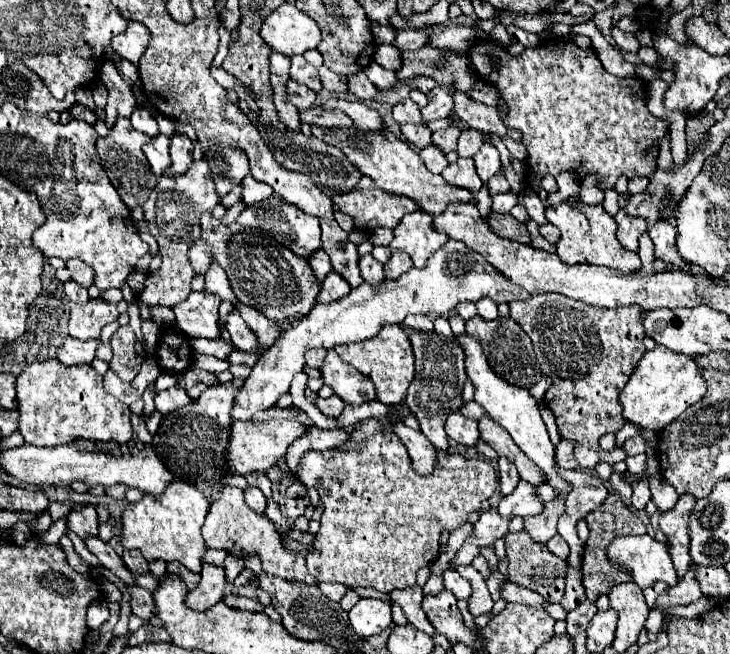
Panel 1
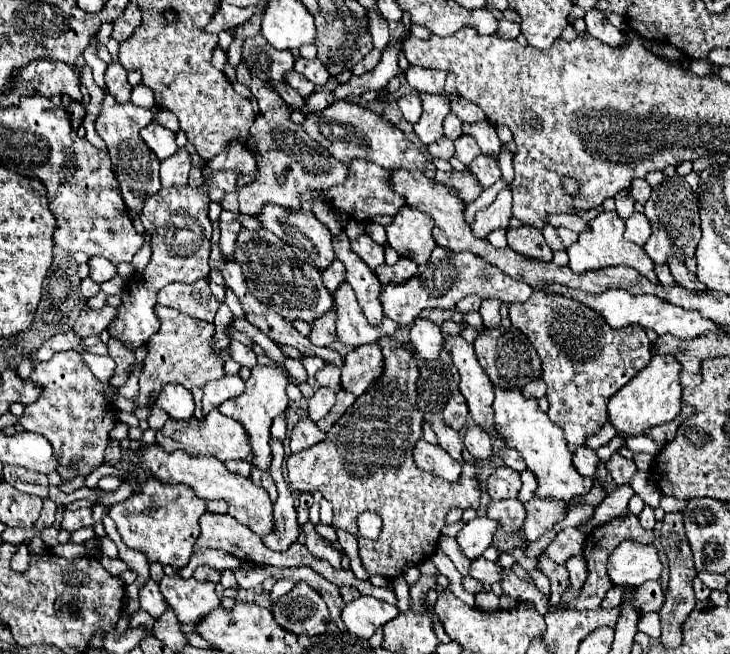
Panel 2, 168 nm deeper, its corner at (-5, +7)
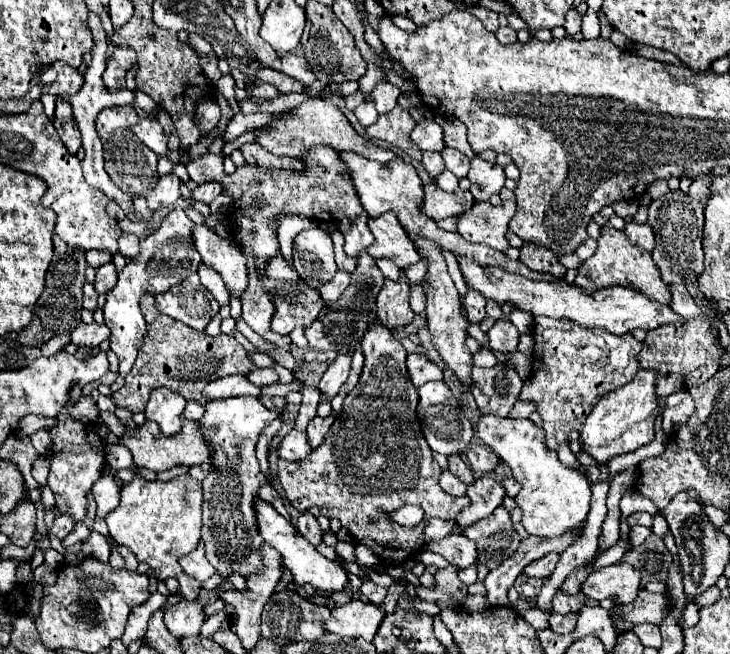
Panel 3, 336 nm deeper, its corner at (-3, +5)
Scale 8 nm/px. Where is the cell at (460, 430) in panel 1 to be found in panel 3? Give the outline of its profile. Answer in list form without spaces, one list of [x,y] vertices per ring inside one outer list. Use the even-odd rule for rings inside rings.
[[[470,445],[468,451],[466,451],[466,457],[468,457],[470,469],[478,475],[492,473],[496,469],[498,461],[500,461],[496,457],[496,453],[490,447],[484,447],[484,445]]]

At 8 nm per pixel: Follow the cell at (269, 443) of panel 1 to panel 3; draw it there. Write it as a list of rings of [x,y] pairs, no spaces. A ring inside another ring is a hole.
[[[148,421],[146,425],[138,427],[136,431],[126,429],[120,443],[132,451],[134,463],[138,467],[146,467],[154,473],[160,473],[160,471],[166,471],[172,467],[182,467],[182,465],[196,467],[196,465],[208,463],[214,455],[214,449],[212,449],[210,441],[204,437],[204,431],[198,421],[184,421],[182,429],[176,435],[164,435],[156,423]]]

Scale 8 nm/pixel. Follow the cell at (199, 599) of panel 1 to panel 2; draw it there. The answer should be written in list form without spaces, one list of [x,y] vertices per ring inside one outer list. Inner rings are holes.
[[[164,575],[160,583],[160,591],[170,603],[180,623],[198,623],[210,611],[220,605],[220,599],[214,591],[214,583],[200,583],[192,579],[180,579],[178,575]]]

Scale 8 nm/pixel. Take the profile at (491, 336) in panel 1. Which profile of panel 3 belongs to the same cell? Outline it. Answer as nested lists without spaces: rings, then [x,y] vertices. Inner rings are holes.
[[[510,361],[496,363],[490,369],[474,367],[472,379],[472,395],[478,403],[480,413],[508,415],[524,387],[524,381],[518,377],[516,367]]]

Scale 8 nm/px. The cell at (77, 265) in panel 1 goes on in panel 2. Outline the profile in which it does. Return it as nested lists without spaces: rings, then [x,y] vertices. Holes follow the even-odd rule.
[[[92,257],[88,265],[90,265],[90,279],[96,283],[104,283],[116,277],[116,267],[102,257]]]

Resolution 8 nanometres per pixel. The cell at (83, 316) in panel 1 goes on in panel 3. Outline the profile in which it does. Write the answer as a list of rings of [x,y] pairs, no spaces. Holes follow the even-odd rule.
[[[78,323],[78,327],[72,331],[72,343],[74,345],[88,345],[88,347],[98,347],[102,341],[110,337],[110,331],[106,325],[98,323]]]

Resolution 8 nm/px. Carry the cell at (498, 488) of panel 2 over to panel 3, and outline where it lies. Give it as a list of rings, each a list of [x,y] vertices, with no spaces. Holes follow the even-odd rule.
[[[476,477],[474,483],[468,485],[466,495],[472,499],[472,505],[458,513],[456,521],[458,525],[472,525],[478,519],[488,517],[504,499],[506,489],[498,477]]]

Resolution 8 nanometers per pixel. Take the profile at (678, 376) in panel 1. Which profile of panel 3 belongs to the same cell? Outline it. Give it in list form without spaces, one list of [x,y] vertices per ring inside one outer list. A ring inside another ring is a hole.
[[[640,369],[630,383],[604,395],[604,399],[600,399],[600,403],[592,409],[592,413],[584,421],[584,427],[580,429],[584,451],[588,451],[596,461],[606,463],[614,455],[630,453],[650,443],[656,435],[654,423],[658,419],[656,379],[658,379],[656,369]]]

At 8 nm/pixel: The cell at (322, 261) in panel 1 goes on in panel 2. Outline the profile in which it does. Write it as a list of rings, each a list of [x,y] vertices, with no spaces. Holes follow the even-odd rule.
[[[338,259],[322,273],[322,281],[324,281],[326,289],[330,291],[330,295],[334,295],[334,289],[338,289],[338,285],[344,283],[344,273],[346,273],[346,269],[342,269],[342,261],[338,261]]]

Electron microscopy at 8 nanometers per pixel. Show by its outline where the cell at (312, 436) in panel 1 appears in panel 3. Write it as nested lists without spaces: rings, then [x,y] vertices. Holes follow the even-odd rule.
[[[292,429],[290,433],[286,433],[286,437],[282,439],[282,443],[278,447],[278,455],[288,461],[300,461],[310,451],[312,451],[312,447],[308,443],[306,431],[298,431],[298,429]]]

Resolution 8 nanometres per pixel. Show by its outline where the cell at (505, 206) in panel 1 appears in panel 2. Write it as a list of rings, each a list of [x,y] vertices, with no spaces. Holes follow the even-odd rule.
[[[502,189],[490,207],[476,213],[476,219],[470,225],[470,229],[474,237],[486,239],[488,233],[496,229],[506,229],[510,217],[512,217],[512,193],[510,189]]]

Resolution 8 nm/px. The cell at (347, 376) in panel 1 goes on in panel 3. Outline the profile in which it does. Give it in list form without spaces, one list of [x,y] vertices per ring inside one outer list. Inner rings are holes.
[[[196,225],[194,239],[196,239],[196,249],[204,259],[204,265],[212,267],[226,283],[230,295],[236,295],[240,299],[240,295],[248,287],[246,259],[240,247],[230,239],[218,237],[212,229],[204,225]]]

